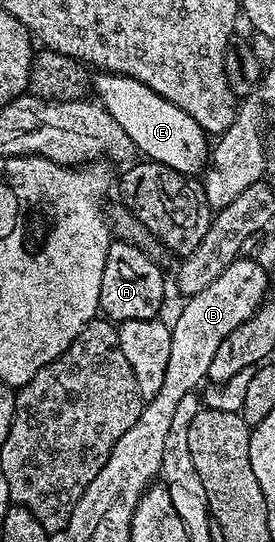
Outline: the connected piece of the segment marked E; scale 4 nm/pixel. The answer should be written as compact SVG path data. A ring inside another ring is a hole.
M113 71L97 76L94 79L95 98L110 113L110 117L122 125L133 148L139 154L141 151L145 160L161 163L189 177L199 176L205 170L210 159L210 139L190 113L178 109L178 105L166 101L166 97L154 93L154 89L142 85L142 81L134 81L134 77L116 75Z

